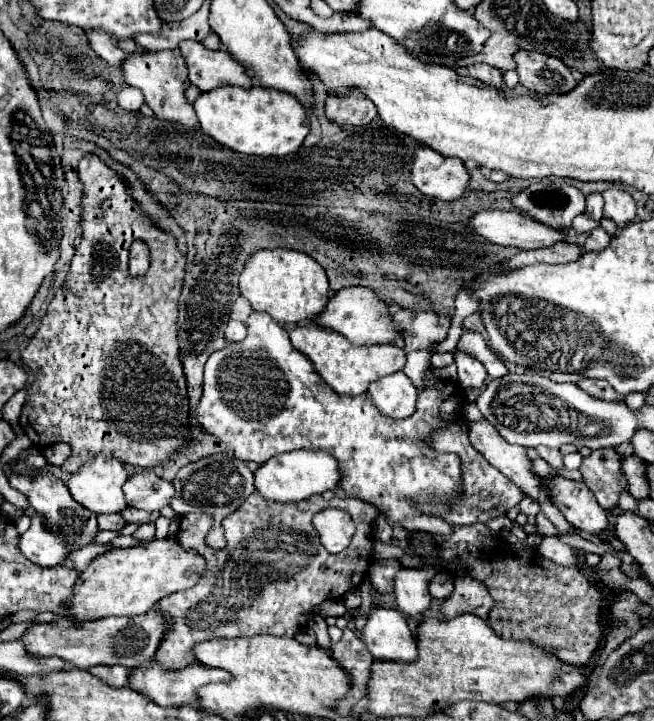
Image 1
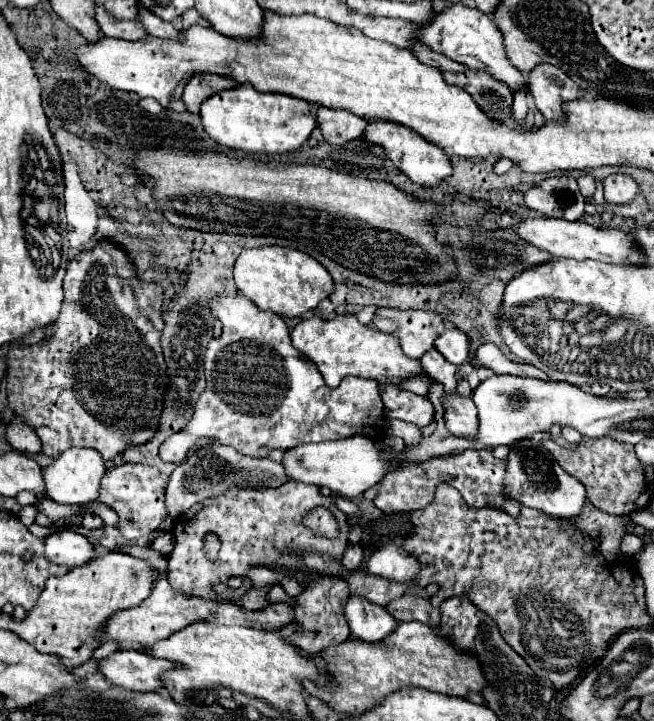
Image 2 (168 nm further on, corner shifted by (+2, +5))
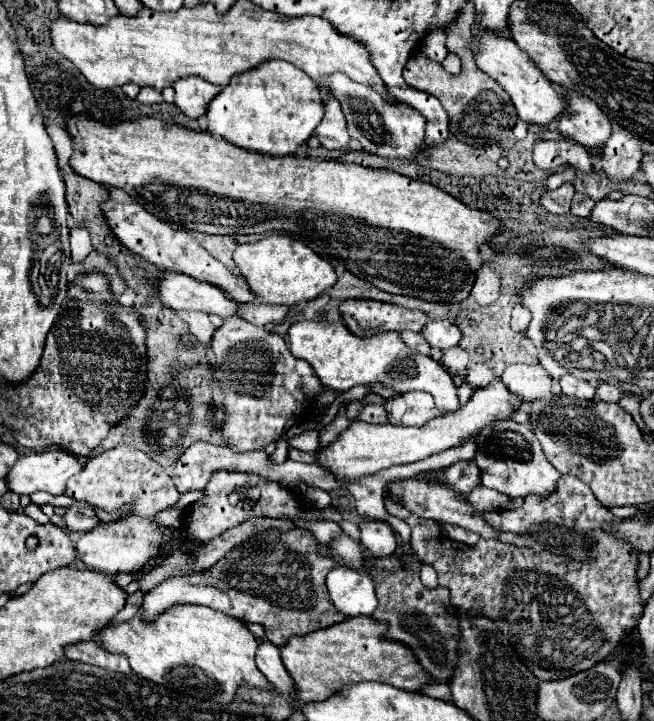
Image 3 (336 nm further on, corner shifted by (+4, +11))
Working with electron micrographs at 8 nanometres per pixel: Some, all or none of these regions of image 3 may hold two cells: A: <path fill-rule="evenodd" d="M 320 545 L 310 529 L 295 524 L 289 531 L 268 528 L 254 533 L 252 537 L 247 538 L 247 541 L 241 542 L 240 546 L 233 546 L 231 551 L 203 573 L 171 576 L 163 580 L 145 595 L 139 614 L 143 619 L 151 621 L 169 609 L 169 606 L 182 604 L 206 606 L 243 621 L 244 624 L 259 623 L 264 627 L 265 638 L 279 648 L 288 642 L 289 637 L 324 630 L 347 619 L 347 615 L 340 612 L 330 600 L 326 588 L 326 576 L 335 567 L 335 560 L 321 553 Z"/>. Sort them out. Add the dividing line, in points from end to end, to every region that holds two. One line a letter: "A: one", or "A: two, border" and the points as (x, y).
A: one

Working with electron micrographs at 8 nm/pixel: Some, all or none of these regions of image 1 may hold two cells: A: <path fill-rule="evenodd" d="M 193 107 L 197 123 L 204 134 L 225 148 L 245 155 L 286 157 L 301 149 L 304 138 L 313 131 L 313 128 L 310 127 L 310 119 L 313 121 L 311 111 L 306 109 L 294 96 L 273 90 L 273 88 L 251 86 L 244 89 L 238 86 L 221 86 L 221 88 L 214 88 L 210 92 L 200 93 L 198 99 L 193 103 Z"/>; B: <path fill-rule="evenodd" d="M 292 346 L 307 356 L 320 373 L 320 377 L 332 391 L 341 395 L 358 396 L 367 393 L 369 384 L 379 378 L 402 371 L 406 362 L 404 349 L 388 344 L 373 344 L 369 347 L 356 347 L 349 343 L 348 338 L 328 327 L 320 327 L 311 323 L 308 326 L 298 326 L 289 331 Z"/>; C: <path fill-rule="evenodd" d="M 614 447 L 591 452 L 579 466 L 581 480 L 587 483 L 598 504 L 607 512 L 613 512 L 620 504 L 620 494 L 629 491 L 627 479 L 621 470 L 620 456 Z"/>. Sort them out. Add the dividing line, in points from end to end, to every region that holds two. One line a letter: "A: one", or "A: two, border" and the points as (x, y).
A: one
B: one
C: one

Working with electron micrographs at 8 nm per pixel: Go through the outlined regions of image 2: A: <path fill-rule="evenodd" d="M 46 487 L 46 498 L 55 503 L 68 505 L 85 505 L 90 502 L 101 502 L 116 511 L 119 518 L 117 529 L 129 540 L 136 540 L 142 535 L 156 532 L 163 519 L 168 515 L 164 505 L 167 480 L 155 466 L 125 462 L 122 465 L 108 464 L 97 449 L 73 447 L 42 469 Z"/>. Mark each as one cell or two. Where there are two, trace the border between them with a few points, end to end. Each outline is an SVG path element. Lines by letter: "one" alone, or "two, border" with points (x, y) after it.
A: two, border (108, 464), (100, 480), (100, 496), (97, 501)

